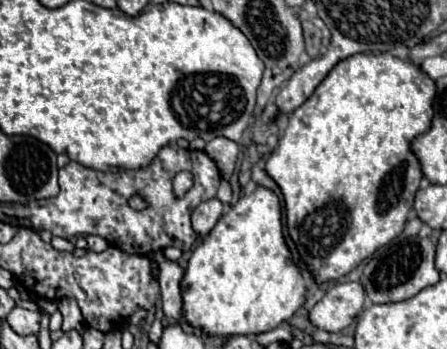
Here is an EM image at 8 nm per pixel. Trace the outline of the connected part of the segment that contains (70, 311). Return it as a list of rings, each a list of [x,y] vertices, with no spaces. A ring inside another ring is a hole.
[[[66,297],[58,303],[58,309],[64,317],[62,321],[62,331],[70,331],[70,329],[78,329],[80,333],[84,333],[84,319],[82,319],[82,313],[80,313],[80,307],[76,303],[74,297]]]

